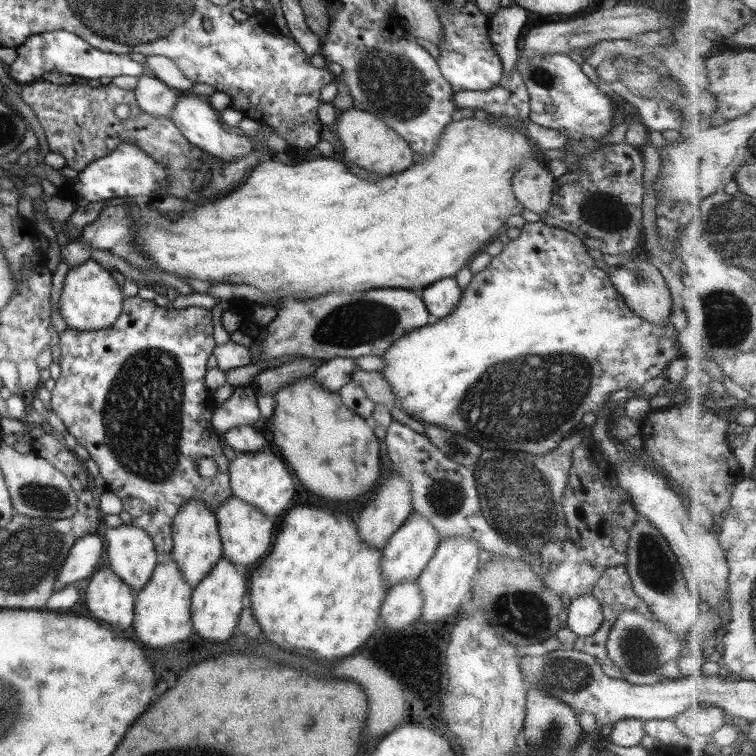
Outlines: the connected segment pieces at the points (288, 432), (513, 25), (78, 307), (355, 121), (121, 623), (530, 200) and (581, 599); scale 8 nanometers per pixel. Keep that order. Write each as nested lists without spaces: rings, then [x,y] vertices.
[[[313,376],[297,378],[279,388],[274,394],[274,429],[272,432],[275,448],[280,450],[284,461],[291,463],[294,474],[300,478],[304,488],[314,492],[320,498],[334,502],[354,502],[364,494],[376,490],[380,478],[380,444],[375,436],[372,423],[348,410],[339,394],[325,389],[313,379]]]
[[[514,4],[500,7],[489,19],[489,35],[494,50],[502,61],[503,76],[510,76],[517,64],[521,54],[518,50],[518,41],[526,22],[528,22],[528,11]]]
[[[90,258],[66,274],[59,308],[67,326],[76,330],[102,330],[112,326],[123,309],[122,287],[99,262]]]
[[[350,109],[337,114],[338,138],[345,148],[345,158],[350,163],[374,172],[374,174],[396,174],[409,167],[416,157],[416,152],[410,148],[409,142],[402,138],[401,134],[391,129],[381,118],[366,112],[365,110]]]
[[[103,567],[89,579],[86,606],[92,617],[117,631],[131,631],[134,620],[135,593],[110,567]]]
[[[535,158],[525,160],[525,162],[517,168],[512,179],[513,191],[520,204],[524,206],[524,209],[528,209],[539,215],[552,211],[550,202],[553,197],[554,185],[555,178],[552,176],[550,170],[540,166]]]
[[[592,592],[573,598],[568,609],[566,626],[578,637],[594,634],[602,624],[603,610]]]

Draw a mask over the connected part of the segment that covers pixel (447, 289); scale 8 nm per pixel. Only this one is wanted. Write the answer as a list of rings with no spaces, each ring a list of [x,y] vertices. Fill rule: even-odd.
[[[455,277],[441,278],[423,289],[421,299],[429,314],[442,319],[458,306],[462,293]]]

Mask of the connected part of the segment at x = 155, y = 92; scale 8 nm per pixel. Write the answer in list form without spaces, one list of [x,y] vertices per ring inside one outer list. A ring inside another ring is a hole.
[[[150,72],[137,78],[138,86],[135,88],[135,97],[142,110],[148,114],[170,118],[171,110],[177,101],[175,89],[169,87]]]

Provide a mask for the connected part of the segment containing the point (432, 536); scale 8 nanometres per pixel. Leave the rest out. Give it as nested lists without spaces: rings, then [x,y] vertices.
[[[412,513],[406,522],[394,532],[390,540],[383,548],[381,567],[383,575],[387,578],[390,586],[406,581],[416,581],[419,574],[426,568],[427,562],[434,556],[441,543],[441,536],[433,524],[421,514]]]

